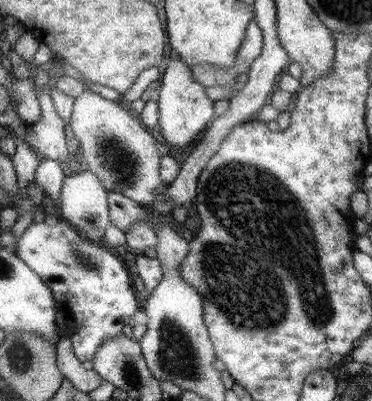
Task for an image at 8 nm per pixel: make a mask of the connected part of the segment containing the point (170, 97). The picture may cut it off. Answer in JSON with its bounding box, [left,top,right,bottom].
[156,54,215,149]

